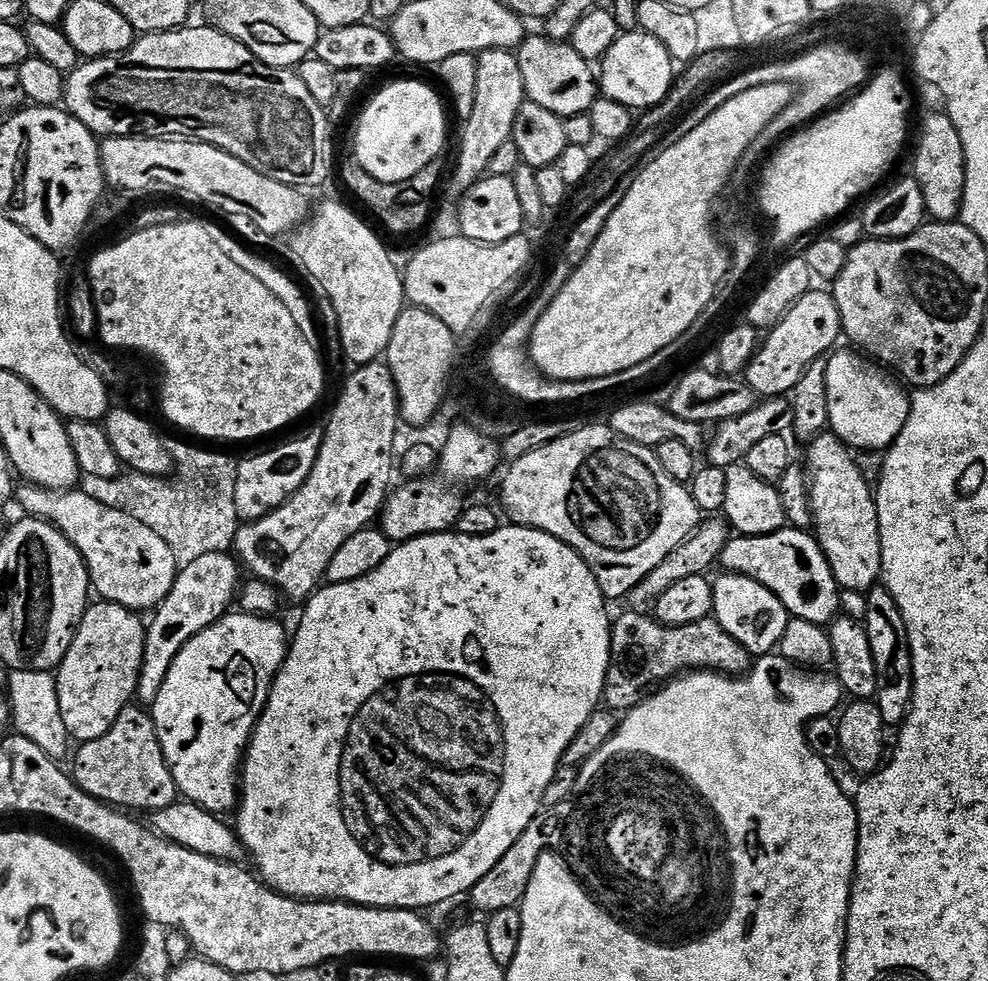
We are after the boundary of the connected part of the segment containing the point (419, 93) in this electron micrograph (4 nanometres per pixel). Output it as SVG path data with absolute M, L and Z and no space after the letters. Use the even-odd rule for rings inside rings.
M396 80L388 84L368 105L356 124L356 149L354 155L362 167L374 178L382 182L406 182L406 178L414 178L422 166L441 159L440 151L444 148L444 135L448 132L448 124L444 121L444 104L440 96L428 84L419 84L416 80Z

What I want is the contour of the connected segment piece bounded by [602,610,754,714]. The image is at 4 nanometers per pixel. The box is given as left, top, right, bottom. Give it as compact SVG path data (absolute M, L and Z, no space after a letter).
M624 610L620 617L612 620L612 637L610 638L610 666L604 683L602 704L605 709L617 714L627 714L632 708L637 708L645 694L659 689L661 686L705 666L723 670L728 674L744 674L752 667L753 657L715 618L709 618L685 625L666 625L648 614Z

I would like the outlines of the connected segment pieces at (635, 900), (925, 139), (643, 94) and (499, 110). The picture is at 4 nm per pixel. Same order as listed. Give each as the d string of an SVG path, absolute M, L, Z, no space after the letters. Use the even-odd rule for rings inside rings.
M624 758L624 764L612 764L612 768L604 772L604 776L594 776L591 783L584 793L581 791L570 799L568 814L562 820L556 820L560 824L568 824L568 852L563 858L577 881L595 897L599 907L607 910L631 931L653 942L688 942L713 931L723 921L730 904L730 852L724 836L716 836L712 820L704 816L704 808L700 808L700 804L696 804L696 800L692 800L692 796L688 796L688 792L684 792L684 788L680 788L680 784L672 780L672 776L668 776L668 772L660 772L660 768L644 764L644 760Z
M947 111L932 112L920 124L920 141L916 144L915 180L920 184L927 215L936 222L956 222L964 201L966 158L962 138Z
M625 32L606 50L603 60L598 64L599 91L614 102L633 110L653 108L672 88L674 79L674 61L672 55L650 34Z
M491 48L476 56L478 90L474 94L474 110L463 121L464 137L460 140L460 176L465 185L475 184L488 170L490 158L502 142L511 140L514 114L526 99L519 58L507 48Z

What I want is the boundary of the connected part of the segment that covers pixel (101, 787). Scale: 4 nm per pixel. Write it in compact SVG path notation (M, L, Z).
M136 702L129 704L102 738L85 740L77 748L80 749L70 767L70 775L81 790L103 804L151 814L177 803L176 783L162 754L158 730L147 707Z

